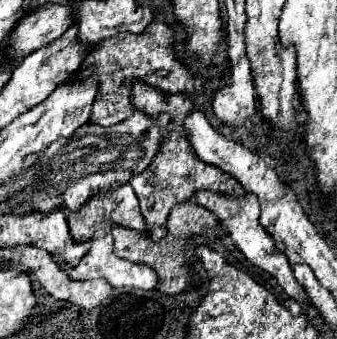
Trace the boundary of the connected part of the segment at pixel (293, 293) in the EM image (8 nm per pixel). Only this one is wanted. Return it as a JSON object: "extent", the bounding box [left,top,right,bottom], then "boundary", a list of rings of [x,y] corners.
{"extent":[195,191,311,307],"boundary":[[[199,191],[199,193],[195,195],[195,201],[197,201],[199,205],[203,205],[205,209],[209,209],[209,211],[219,219],[219,223],[229,229],[231,239],[235,241],[235,245],[243,251],[243,255],[245,255],[253,265],[257,265],[257,267],[261,267],[263,271],[271,273],[289,297],[297,299],[299,303],[303,303],[303,305],[307,305],[307,307],[311,305],[311,301],[307,299],[307,293],[303,291],[303,287],[301,287],[301,285],[297,283],[297,279],[293,277],[293,269],[291,269],[287,257],[285,257],[281,251],[277,251],[273,237],[259,225],[259,201],[255,199],[255,195],[247,193],[245,197],[237,199],[237,197],[229,197],[229,195],[217,195],[217,193],[211,193],[211,191]]]}

